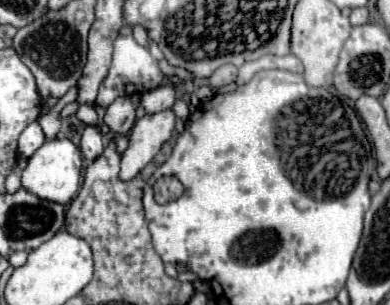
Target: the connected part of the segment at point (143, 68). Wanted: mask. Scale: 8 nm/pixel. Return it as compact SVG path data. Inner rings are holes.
M123 25L121 31L119 31L119 37L115 39L115 51L113 51L113 63L111 63L111 69L109 69L109 75L103 79L103 83L99 85L99 93L97 93L97 99L95 99L95 105L97 107L107 107L113 103L113 99L117 99L119 95L141 95L145 91L151 91L155 87L159 87L163 83L163 73L157 65L157 61L151 57L151 53L139 45L135 39L133 39L133 33L131 33L131 27L129 25Z

